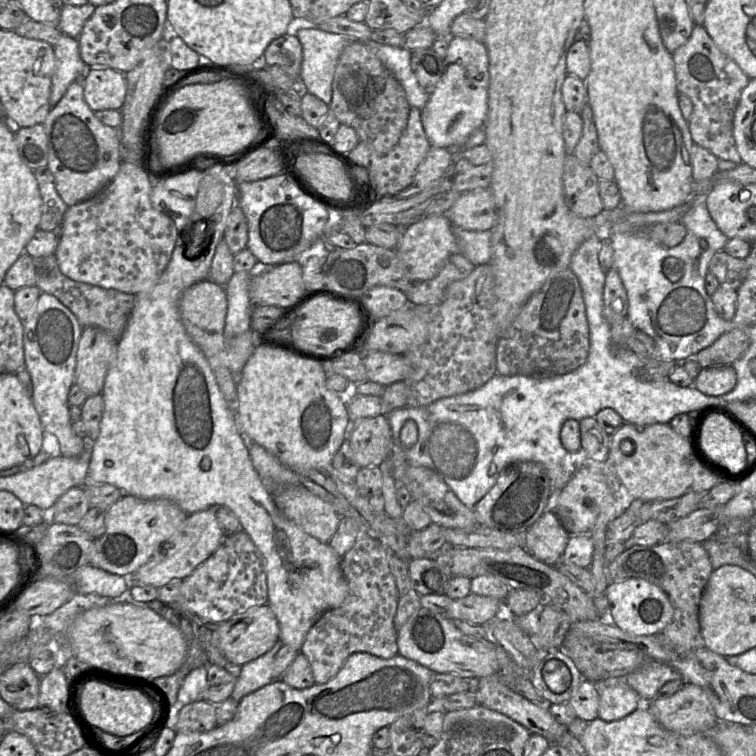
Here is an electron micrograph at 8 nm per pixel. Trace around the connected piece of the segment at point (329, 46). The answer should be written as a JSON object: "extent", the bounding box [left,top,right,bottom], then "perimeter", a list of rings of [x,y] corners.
{"extent":[296,23,356,105],"perimeter":[[[311,23],[302,25],[296,37],[302,46],[302,89],[329,105],[333,75],[343,49],[356,41],[348,35],[323,31]]]}

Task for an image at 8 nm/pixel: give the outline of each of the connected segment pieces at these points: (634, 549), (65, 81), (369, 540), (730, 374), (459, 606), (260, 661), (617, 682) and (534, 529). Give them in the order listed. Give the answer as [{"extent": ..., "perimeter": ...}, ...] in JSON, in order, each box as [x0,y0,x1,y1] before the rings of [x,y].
[{"extent":[605,541,713,651],"perimeter":[[[680,541],[652,546],[635,544],[605,566],[605,576],[609,584],[628,578],[641,578],[660,587],[668,595],[673,607],[672,619],[660,634],[677,647],[695,651],[705,647],[700,631],[699,605],[713,570],[702,542]]]},{"extent":[50,33,88,107],"perimeter":[[[63,33],[53,47],[55,69],[50,94],[51,107],[59,102],[71,83],[82,79],[88,68],[81,59],[77,38]]]},{"extent":[300,533,399,684],"perimeter":[[[372,533],[360,535],[353,547],[341,558],[340,567],[349,593],[340,607],[328,610],[318,618],[306,635],[300,651],[311,666],[316,684],[325,684],[332,679],[353,653],[366,652],[383,659],[390,659],[399,654],[398,631],[394,627],[398,592],[388,563],[388,548],[382,539]]]},{"extent":[694,365,737,396],"perimeter":[[[732,365],[702,368],[694,386],[708,396],[722,396],[730,392],[737,383],[737,375]]]},{"extent":[446,593,505,624],"perimeter":[[[470,593],[464,598],[452,600],[446,616],[472,624],[484,624],[500,614],[505,601]]]},{"extent":[231,640,284,702],"perimeter":[[[278,640],[268,652],[242,665],[231,695],[233,700],[239,702],[246,695],[264,687],[276,679],[274,658],[283,645],[284,644]]]},{"extent":[593,678,642,722],"perimeter":[[[609,678],[593,682],[599,693],[598,718],[610,722],[617,721],[635,711],[642,700],[624,678]]]},{"extent":[525,509,569,566],"perimeter":[[[546,509],[527,530],[525,548],[536,559],[553,566],[561,561],[569,537],[557,514]]]}]

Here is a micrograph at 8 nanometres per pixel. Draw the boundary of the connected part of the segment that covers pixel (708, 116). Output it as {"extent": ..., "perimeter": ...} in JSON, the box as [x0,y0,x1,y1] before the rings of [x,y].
{"extent":[673,23,749,164],"perimeter":[[[696,23],[688,41],[673,53],[677,90],[688,96],[693,103],[693,111],[688,120],[688,127],[695,145],[699,145],[718,159],[729,160],[742,164],[733,136],[734,113],[743,89],[749,83],[740,67],[726,56],[714,43],[701,23]]]}

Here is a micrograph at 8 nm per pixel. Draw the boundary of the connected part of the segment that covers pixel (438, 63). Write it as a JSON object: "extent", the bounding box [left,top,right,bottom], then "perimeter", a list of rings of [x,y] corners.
{"extent":[410,48,445,94],"perimeter":[[[431,48],[411,50],[410,65],[419,85],[428,94],[432,93],[445,71],[444,58]]]}

